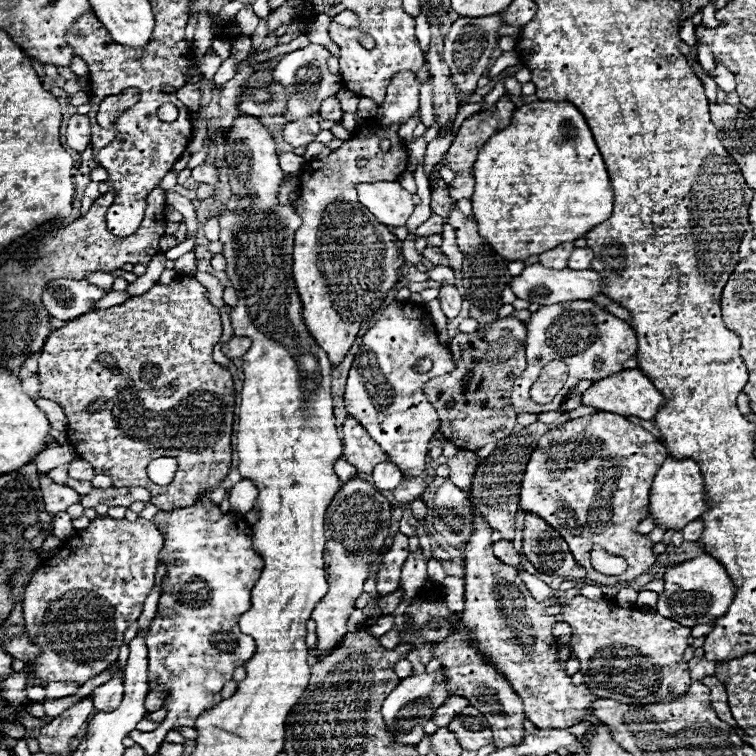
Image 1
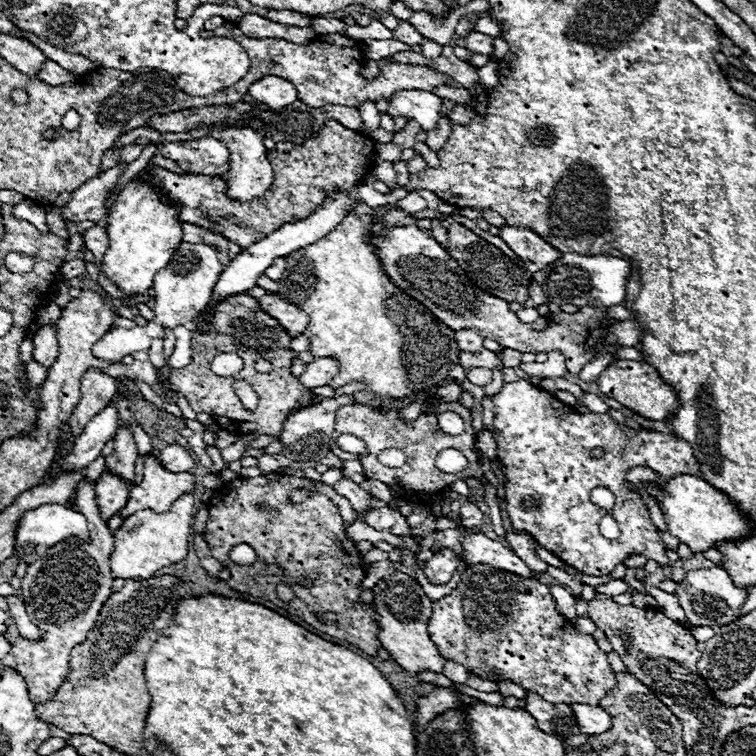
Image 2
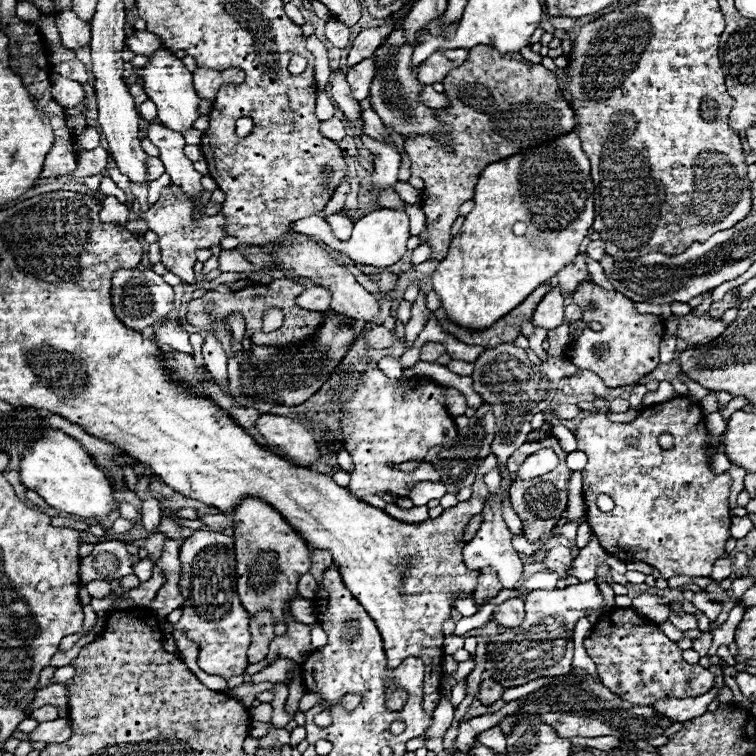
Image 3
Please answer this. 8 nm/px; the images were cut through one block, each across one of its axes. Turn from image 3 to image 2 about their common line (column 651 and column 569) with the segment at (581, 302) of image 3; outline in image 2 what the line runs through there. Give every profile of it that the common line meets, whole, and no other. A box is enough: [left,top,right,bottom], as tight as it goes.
[376,226,618,374]

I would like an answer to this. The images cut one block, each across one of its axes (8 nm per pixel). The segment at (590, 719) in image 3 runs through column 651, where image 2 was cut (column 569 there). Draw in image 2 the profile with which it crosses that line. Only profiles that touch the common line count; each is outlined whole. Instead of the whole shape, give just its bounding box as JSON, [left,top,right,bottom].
[526,692,580,740]

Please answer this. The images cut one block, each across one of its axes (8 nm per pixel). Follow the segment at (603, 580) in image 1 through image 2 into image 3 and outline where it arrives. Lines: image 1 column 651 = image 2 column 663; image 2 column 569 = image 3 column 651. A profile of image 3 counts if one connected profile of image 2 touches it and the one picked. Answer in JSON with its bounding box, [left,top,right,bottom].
[576,398,732,578]

